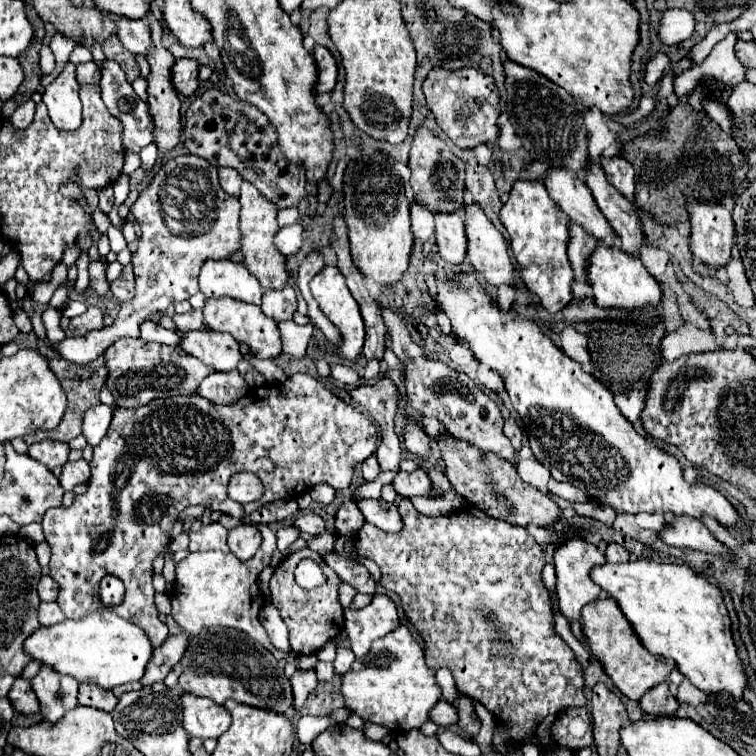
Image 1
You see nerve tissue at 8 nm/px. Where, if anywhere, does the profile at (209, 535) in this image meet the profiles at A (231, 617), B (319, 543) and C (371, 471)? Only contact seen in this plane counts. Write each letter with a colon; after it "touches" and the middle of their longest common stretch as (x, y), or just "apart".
A: touches (209, 550)
B: apart
C: apart

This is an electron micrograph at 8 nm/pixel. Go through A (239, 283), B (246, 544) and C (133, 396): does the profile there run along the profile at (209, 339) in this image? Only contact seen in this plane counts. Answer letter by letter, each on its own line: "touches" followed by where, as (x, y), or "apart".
A: apart
B: apart
C: touches (196, 357)

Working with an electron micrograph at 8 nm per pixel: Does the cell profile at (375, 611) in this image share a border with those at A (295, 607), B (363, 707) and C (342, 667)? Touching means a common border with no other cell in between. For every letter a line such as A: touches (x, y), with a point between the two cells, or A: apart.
A: touches (343, 621)
B: touches (376, 639)
C: touches (353, 652)

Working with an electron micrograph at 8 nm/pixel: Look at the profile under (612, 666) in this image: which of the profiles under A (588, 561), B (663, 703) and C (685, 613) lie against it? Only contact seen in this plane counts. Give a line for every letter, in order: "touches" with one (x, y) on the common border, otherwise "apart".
A: touches (584, 606)
B: touches (651, 688)
C: touches (638, 635)

